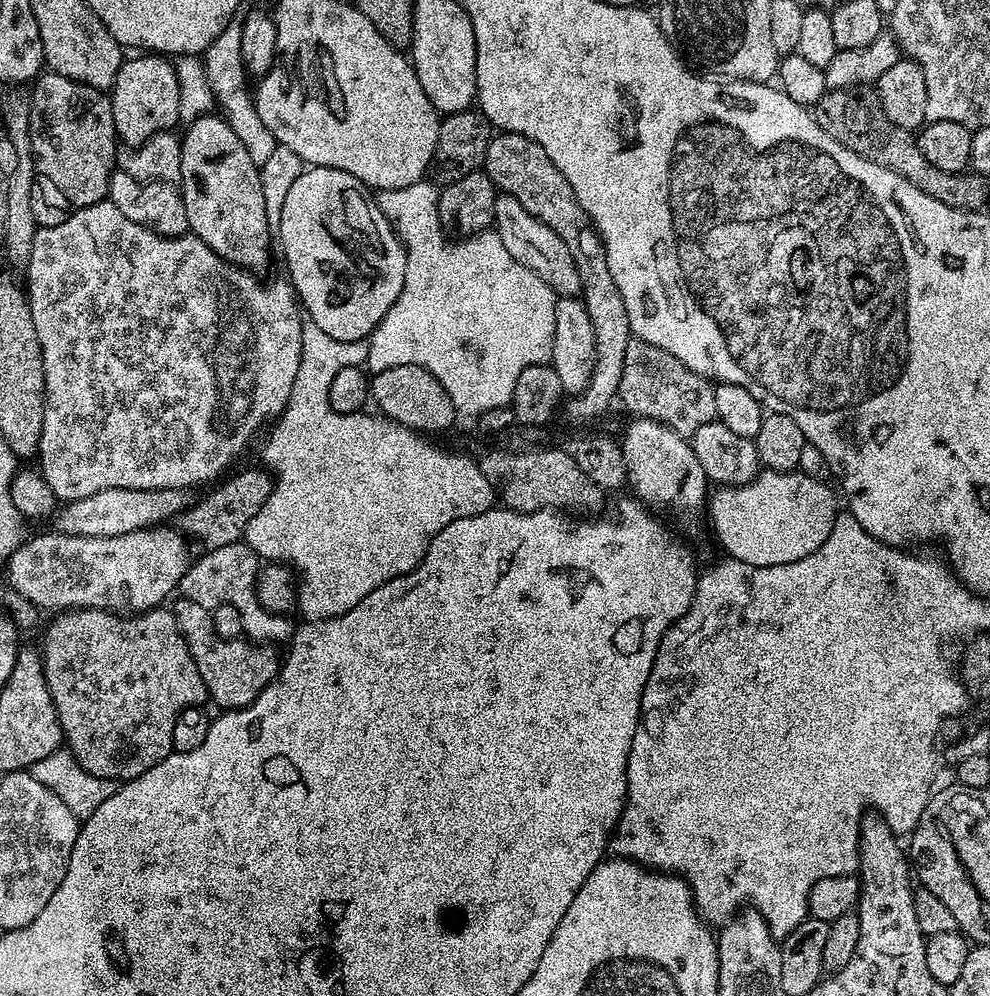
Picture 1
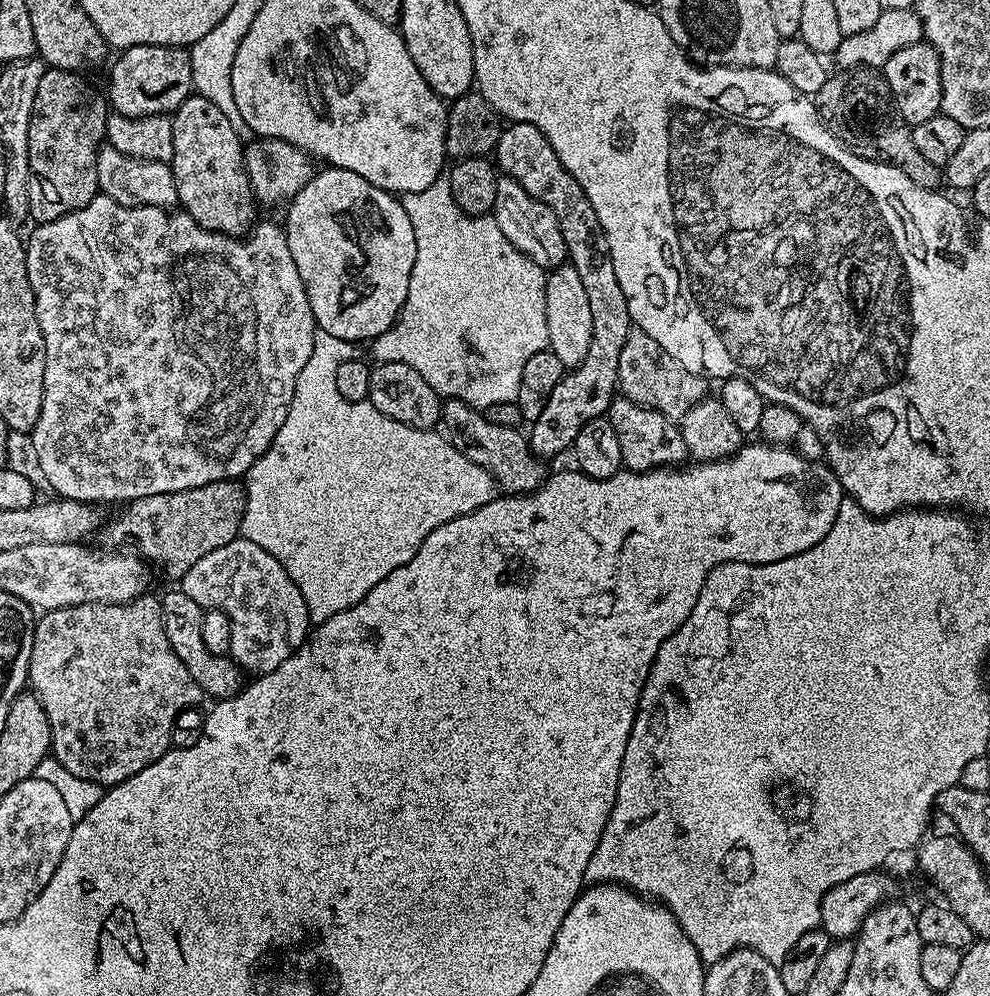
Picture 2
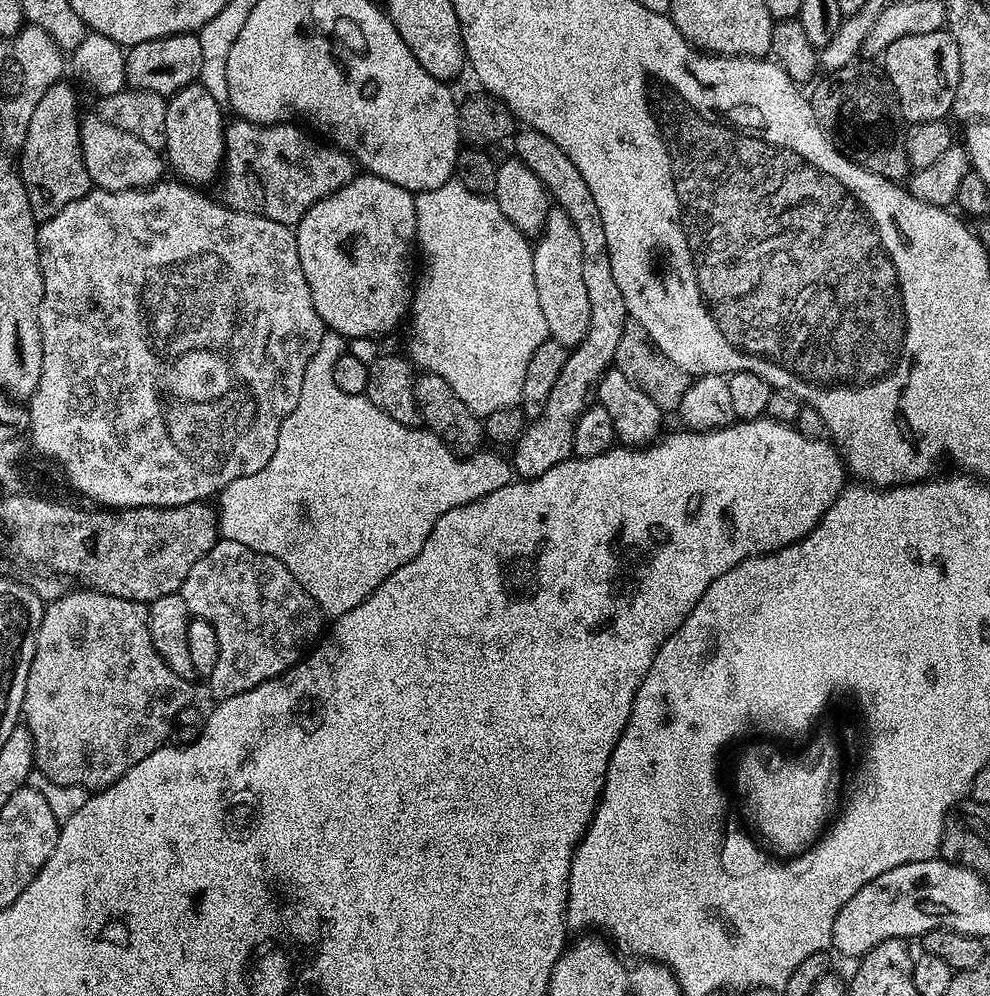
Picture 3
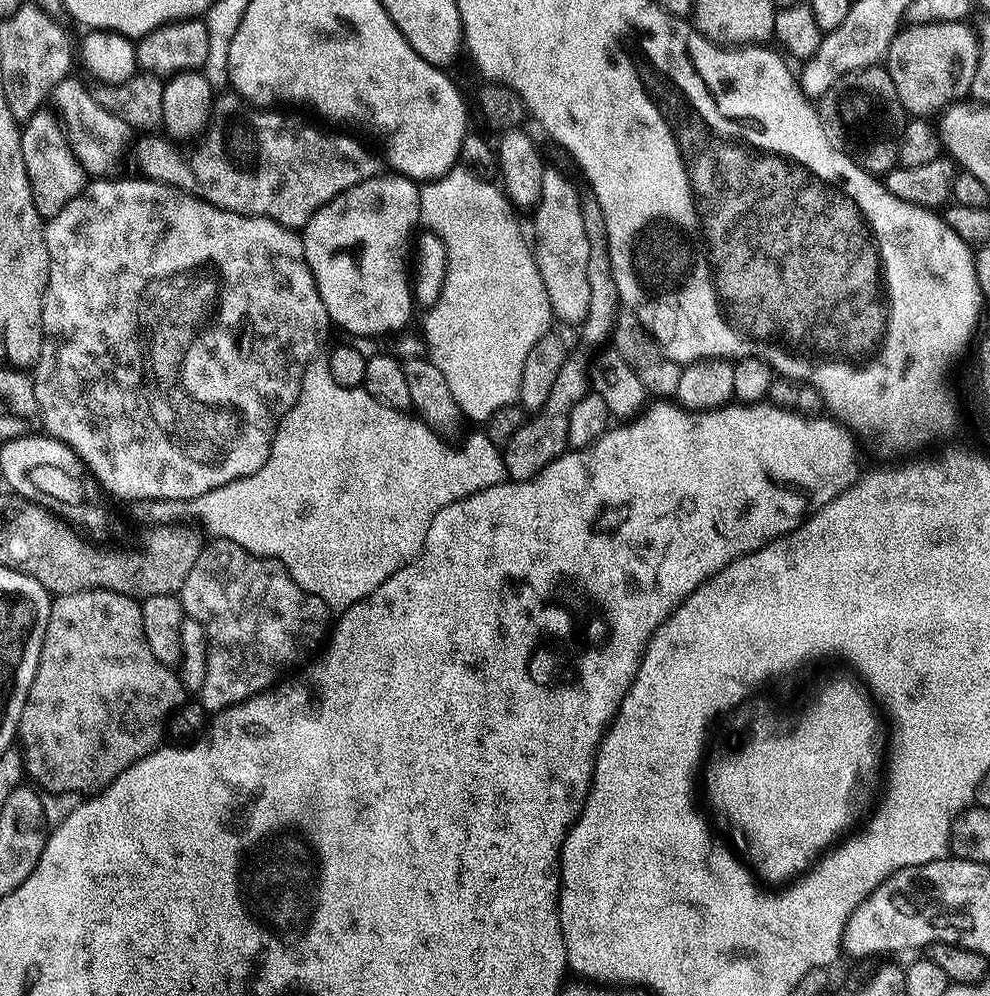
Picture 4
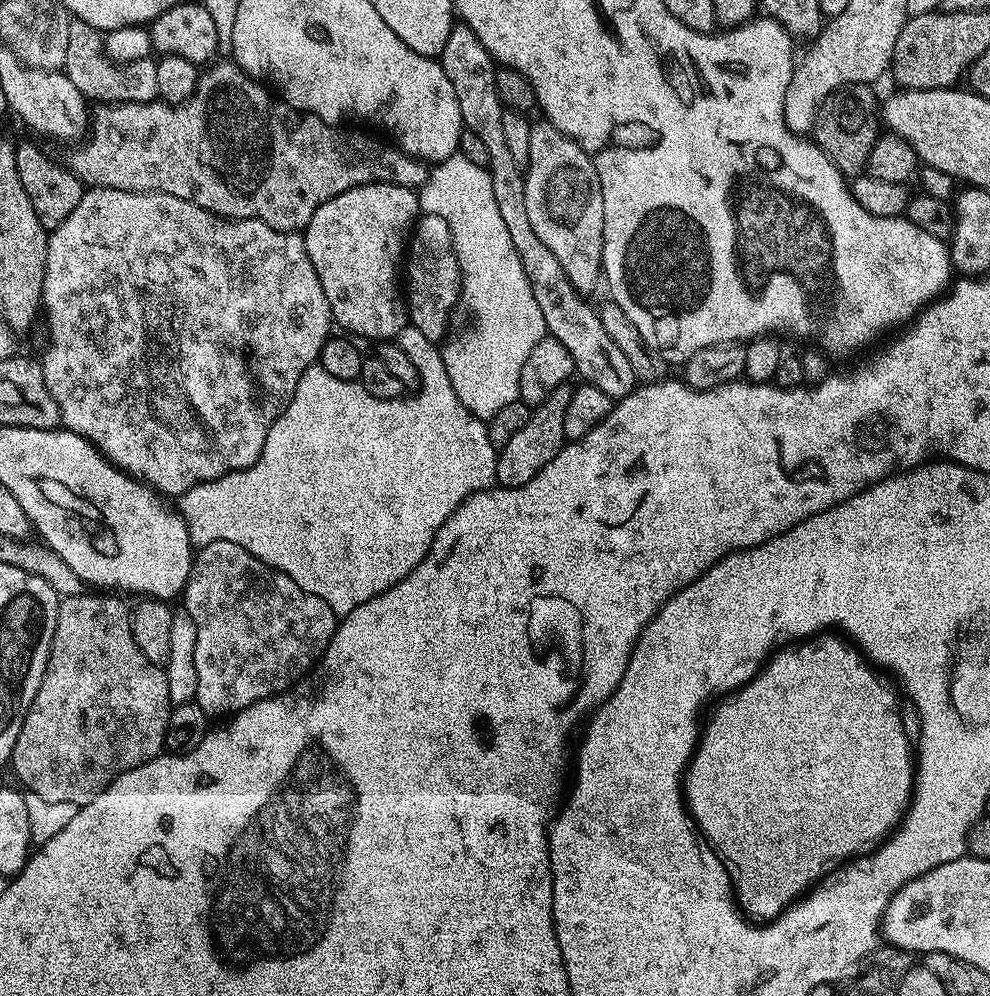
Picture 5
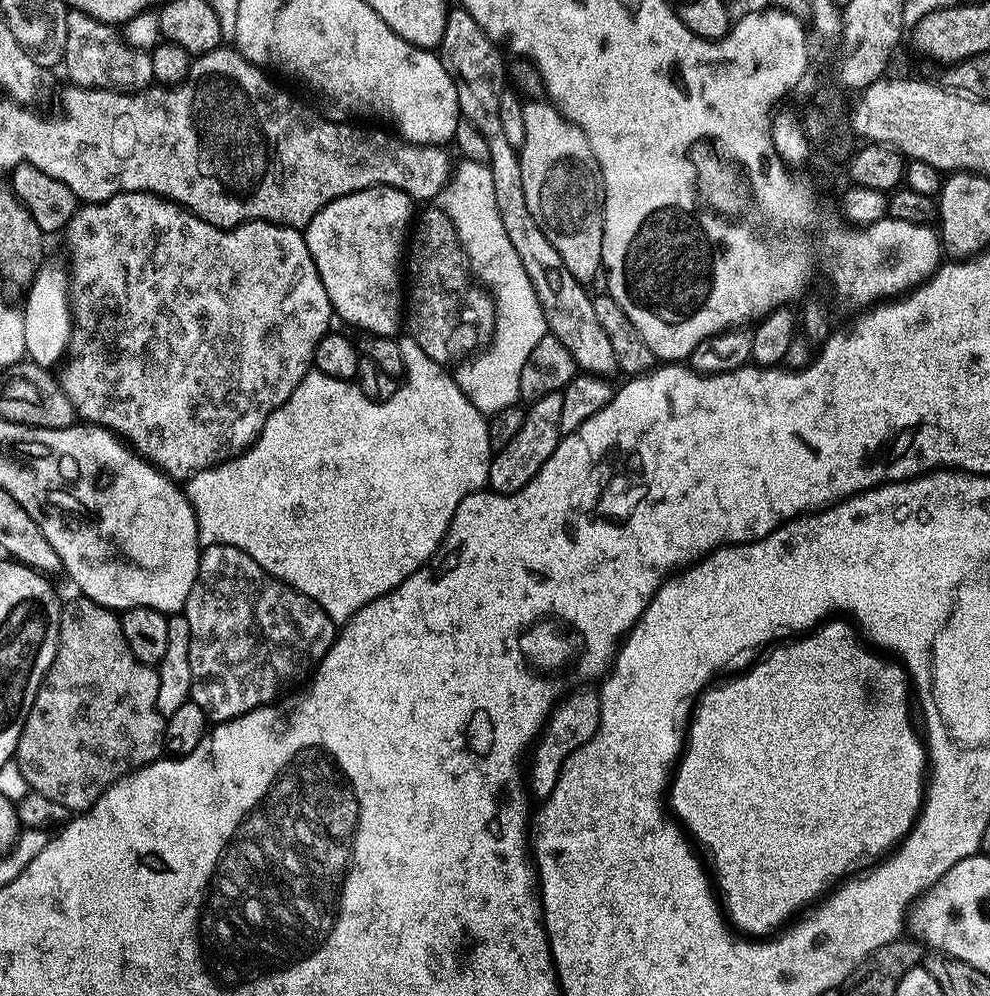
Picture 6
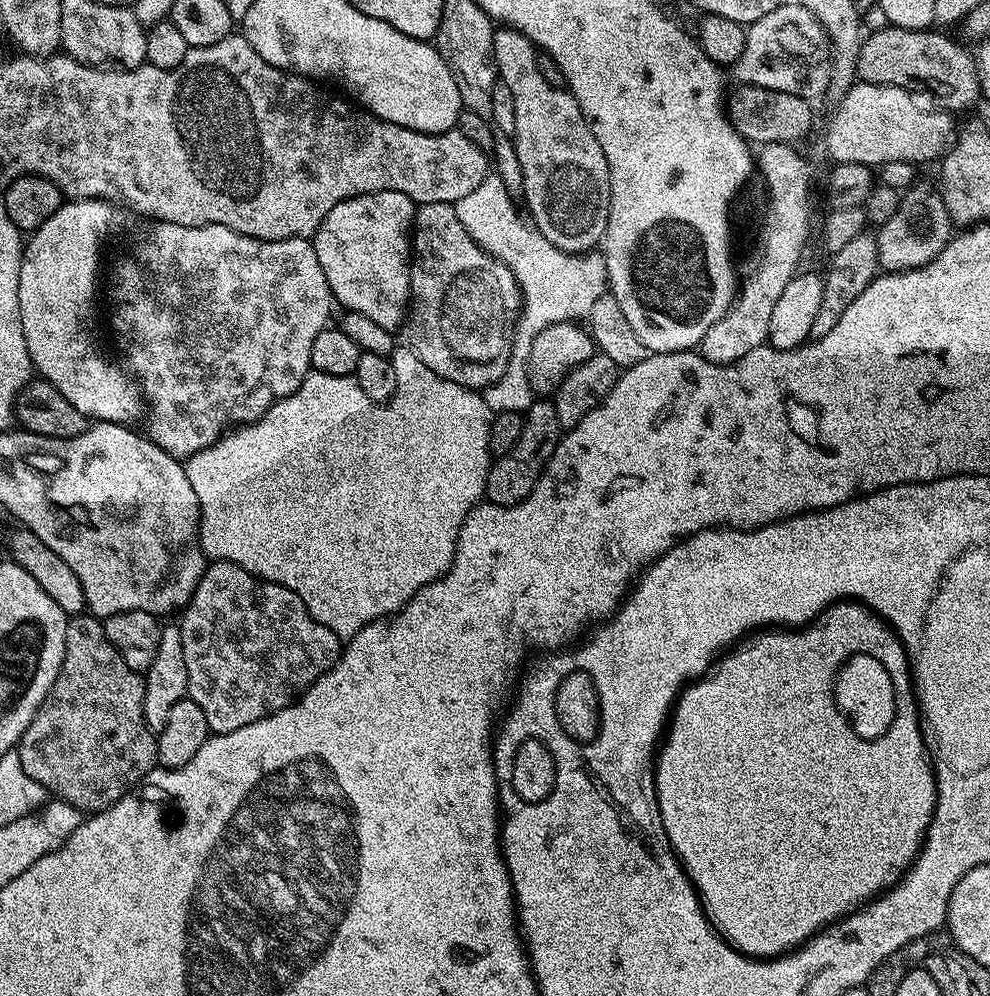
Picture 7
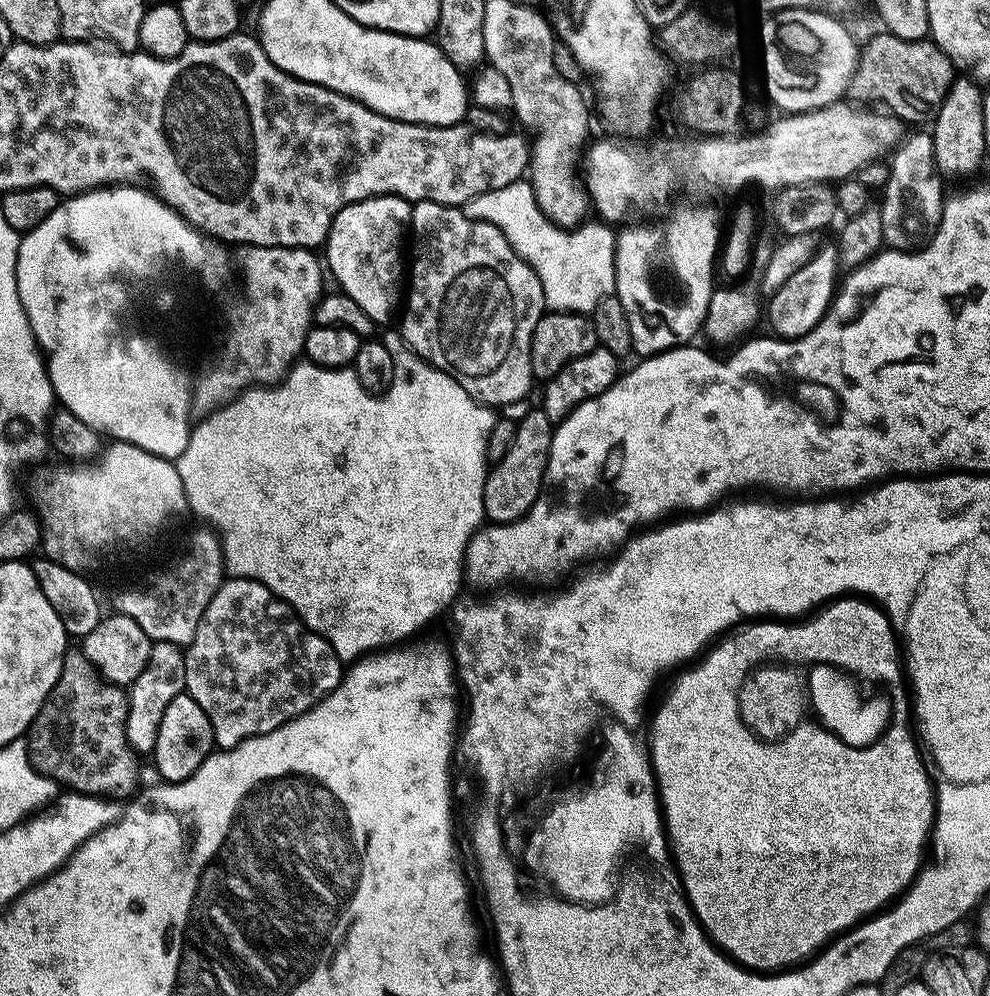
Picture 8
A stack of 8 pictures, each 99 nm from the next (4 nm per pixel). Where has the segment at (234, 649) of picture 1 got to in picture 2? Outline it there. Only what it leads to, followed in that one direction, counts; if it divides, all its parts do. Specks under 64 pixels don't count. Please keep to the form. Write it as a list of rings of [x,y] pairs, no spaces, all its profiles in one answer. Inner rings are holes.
[[[182,590],[163,593],[160,596],[162,606],[162,626],[166,626],[166,638],[170,638],[170,646],[178,658],[182,658],[182,666],[190,670],[194,682],[198,682],[201,693],[205,697],[212,696],[213,701],[228,700],[237,696],[242,690],[241,669],[235,660],[228,656],[219,656],[206,650],[206,642],[202,642],[202,618],[205,609],[201,608],[194,598],[190,598]]]

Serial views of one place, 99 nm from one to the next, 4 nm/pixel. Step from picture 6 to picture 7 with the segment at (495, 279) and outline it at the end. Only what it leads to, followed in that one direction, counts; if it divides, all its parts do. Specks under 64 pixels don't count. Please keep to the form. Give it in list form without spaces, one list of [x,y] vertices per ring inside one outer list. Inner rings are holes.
[[[489,174],[466,198],[457,200],[454,207],[458,222],[474,238],[474,242],[488,255],[501,260],[514,274],[520,287],[521,305],[512,334],[512,357],[508,368],[482,395],[493,413],[516,411],[525,413],[534,403],[534,393],[528,381],[528,355],[530,346],[546,326],[554,322],[583,321],[590,314],[590,306],[604,292],[609,291],[608,271],[603,251],[563,252],[558,250],[516,209],[517,201],[506,190],[502,178]]]

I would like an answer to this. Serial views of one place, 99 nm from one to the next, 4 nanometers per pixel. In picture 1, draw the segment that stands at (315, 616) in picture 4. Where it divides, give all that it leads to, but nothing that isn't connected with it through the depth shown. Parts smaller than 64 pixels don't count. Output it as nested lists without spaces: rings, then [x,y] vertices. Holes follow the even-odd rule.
[[[237,542],[230,546],[209,548],[189,563],[186,574],[180,580],[178,592],[183,599],[198,602],[198,606],[206,609],[217,608],[225,604],[234,606],[242,618],[244,636],[252,642],[263,642],[269,646],[280,646],[291,641],[294,624],[291,624],[287,615],[272,613],[264,609],[256,593],[256,578],[262,564],[248,544]]]

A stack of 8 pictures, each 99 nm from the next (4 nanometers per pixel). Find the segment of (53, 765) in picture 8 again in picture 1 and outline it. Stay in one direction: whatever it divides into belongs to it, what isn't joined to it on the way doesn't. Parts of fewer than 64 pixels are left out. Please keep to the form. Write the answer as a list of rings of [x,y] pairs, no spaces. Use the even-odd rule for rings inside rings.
[[[159,606],[139,614],[125,616],[103,608],[83,607],[79,610],[61,611],[55,618],[57,620],[44,632],[42,659],[44,662],[44,681],[50,690],[50,698],[54,702],[58,722],[64,731],[64,744],[67,750],[71,752],[82,770],[88,771],[98,778],[123,782],[146,774],[146,770],[158,766],[158,762],[162,762],[166,757],[172,755],[172,735],[174,734],[174,722],[178,718],[178,714],[182,714],[182,710],[187,708],[203,705],[208,700],[208,691],[202,682],[202,674],[198,674],[198,666],[194,666],[194,658],[190,658],[188,647],[178,630],[178,624],[171,607]]]

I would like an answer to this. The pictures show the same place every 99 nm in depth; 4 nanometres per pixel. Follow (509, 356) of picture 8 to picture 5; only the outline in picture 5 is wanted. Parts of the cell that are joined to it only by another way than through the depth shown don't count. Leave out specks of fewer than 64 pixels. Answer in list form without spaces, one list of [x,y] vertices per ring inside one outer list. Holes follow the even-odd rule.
[[[438,214],[421,215],[417,219],[406,245],[406,272],[407,268],[406,311],[411,327],[422,330],[422,334],[426,334],[426,338],[430,340],[443,341],[449,335],[448,319],[456,304],[458,308],[462,297],[460,267],[452,245],[450,226],[446,226],[444,219],[438,218]]]

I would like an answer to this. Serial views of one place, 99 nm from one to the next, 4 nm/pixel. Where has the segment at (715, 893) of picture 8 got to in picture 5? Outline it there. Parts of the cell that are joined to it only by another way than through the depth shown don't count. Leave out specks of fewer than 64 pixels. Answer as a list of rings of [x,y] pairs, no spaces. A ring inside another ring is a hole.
[[[820,634],[803,642],[792,642],[781,647],[747,684],[725,695],[719,701],[721,704],[713,710],[708,724],[706,720],[698,737],[696,750],[684,774],[682,795],[688,805],[688,811],[692,813],[692,819],[696,821],[697,828],[723,860],[728,870],[728,877],[732,879],[740,911],[749,920],[753,922],[775,920],[805,893],[815,888],[825,876],[831,876],[837,868],[850,860],[855,860],[857,856],[866,856],[876,851],[903,820],[914,788],[911,783],[900,783],[903,780],[913,779],[914,744],[913,741],[912,744],[908,741],[908,732],[904,729],[903,718],[900,717],[900,700],[896,697],[895,687],[897,688],[897,685],[883,671],[877,670],[865,659],[859,647],[853,646],[839,635]],[[848,780],[893,780],[896,784],[848,784]]]

